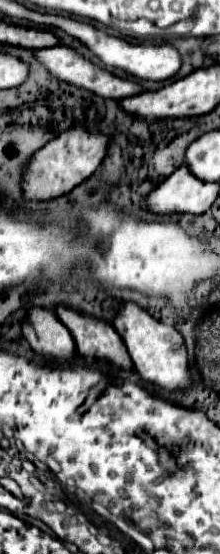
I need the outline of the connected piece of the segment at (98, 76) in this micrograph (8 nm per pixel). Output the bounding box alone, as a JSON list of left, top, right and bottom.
[34,45,142,99]

